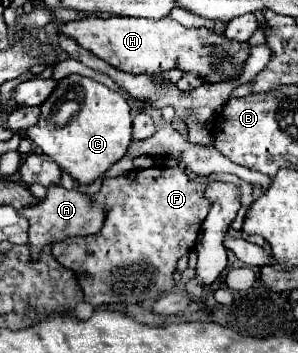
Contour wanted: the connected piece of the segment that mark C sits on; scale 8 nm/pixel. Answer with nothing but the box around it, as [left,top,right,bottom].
[27,75,131,183]

